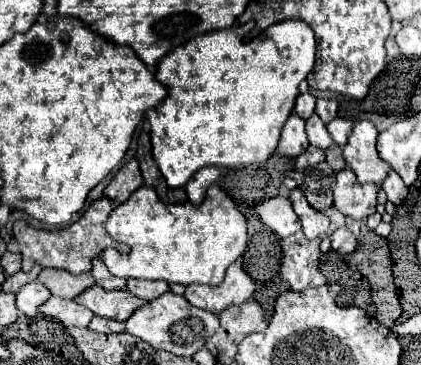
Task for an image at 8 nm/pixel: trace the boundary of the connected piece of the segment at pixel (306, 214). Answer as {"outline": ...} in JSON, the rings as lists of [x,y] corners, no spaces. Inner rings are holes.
{"outline":[[[299,188],[291,190],[289,200],[293,202],[293,208],[295,208],[295,212],[297,212],[297,216],[299,216],[301,224],[303,224],[301,230],[303,230],[303,234],[305,234],[309,240],[315,240],[315,238],[327,234],[329,218],[327,218],[323,212],[315,210],[315,208],[305,200],[305,194],[301,194]]]}

